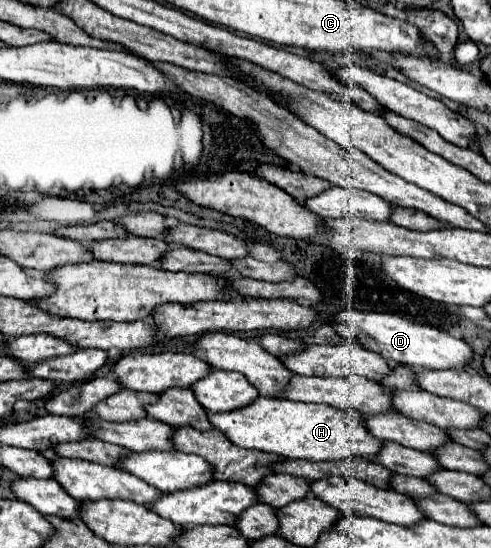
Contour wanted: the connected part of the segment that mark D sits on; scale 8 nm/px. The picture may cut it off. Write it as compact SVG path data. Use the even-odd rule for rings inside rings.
M346 307L327 323L344 340L349 341L356 337L361 345L375 353L382 353L382 357L386 357L389 362L408 365L414 369L464 369L474 355L472 347L464 339L452 337L446 331L430 325L412 323L398 317L396 313L358 311L354 307Z

